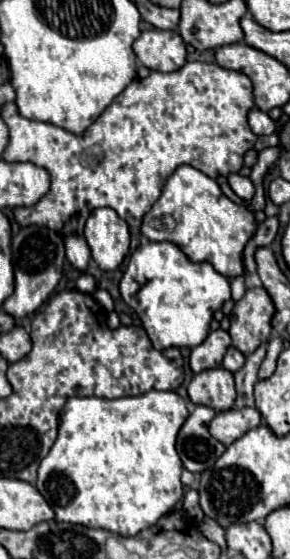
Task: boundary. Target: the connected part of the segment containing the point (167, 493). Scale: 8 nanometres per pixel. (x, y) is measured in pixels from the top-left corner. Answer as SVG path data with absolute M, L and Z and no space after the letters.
M149 391L139 397L71 397L59 415L57 439L39 465L37 489L55 511L57 521L107 529L133 537L155 525L183 497L181 459L175 451L177 433L187 419L187 405L175 391Z

